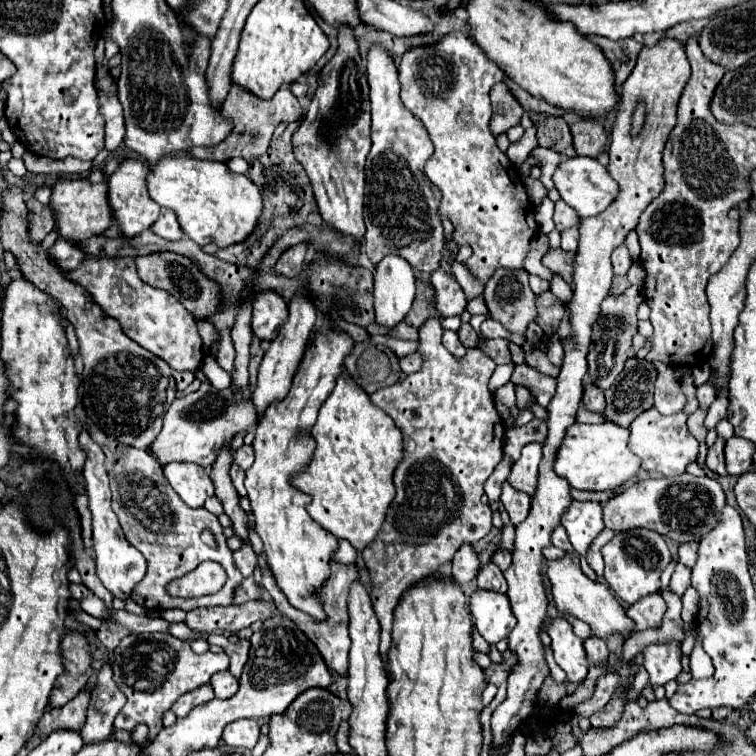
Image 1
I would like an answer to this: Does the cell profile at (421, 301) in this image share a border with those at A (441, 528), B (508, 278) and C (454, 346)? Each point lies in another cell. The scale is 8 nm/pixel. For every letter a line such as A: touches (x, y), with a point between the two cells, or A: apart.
A: touches (425, 320)
B: apart
C: apart

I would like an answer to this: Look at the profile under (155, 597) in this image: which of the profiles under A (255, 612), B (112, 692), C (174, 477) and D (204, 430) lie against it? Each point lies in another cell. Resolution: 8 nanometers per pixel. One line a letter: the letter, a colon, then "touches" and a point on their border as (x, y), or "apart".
A: touches (210, 606)
B: apart
C: touches (177, 492)
D: touches (156, 459)

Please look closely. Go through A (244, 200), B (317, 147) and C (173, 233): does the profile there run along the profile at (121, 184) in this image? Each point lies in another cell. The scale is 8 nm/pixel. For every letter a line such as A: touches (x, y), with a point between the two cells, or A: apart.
A: touches (148, 189)
B: apart
C: touches (156, 219)

